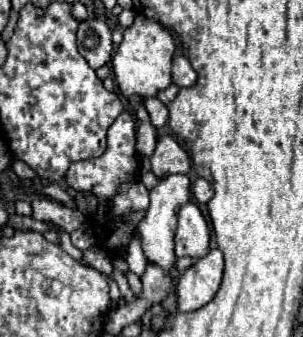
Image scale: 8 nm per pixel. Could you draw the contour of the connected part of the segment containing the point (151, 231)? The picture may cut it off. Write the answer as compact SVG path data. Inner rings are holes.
M169 175L159 181L155 189L151 189L151 205L145 211L143 219L137 225L137 233L141 237L141 247L149 263L159 265L171 279L179 277L177 267L177 255L175 255L175 227L177 227L177 211L181 205L185 205L191 197L191 181L187 175Z

